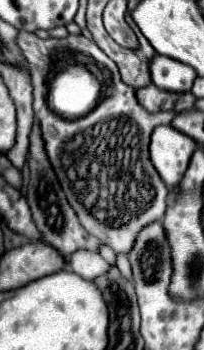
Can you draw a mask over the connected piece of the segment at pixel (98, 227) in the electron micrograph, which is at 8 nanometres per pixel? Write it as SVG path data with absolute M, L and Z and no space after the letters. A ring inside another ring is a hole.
M21 31L17 41L21 45L21 51L25 53L25 59L29 61L29 73L31 73L31 85L33 85L33 97L35 97L33 111L41 123L51 165L59 177L59 183L67 195L69 205L75 209L81 225L91 235L95 235L101 243L113 247L115 253L127 253L137 233L141 231L141 227L145 227L151 221L159 221L165 215L165 209L167 209L165 199L169 195L169 189L165 187L165 183L161 183L161 177L157 177L157 171L153 169L153 163L149 161L149 133L157 125L171 123L177 113L175 111L149 113L141 109L141 105L137 105L137 97L133 97L133 89L121 81L117 65L109 57L105 57L105 53L97 47L95 41L83 35L69 35L65 39L39 39L33 33ZM37 57L53 57L53 61L47 61L49 73L37 73ZM67 65L85 65L87 69L93 69L97 77L101 77L101 97L99 97L97 107L89 111L85 117L79 117L77 121L57 117L47 107L47 101L45 101L49 93L49 79Z

